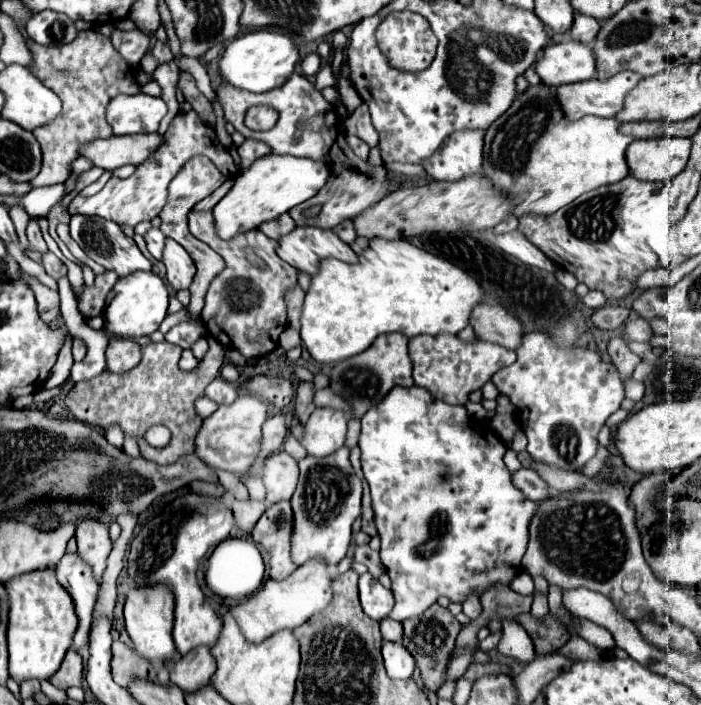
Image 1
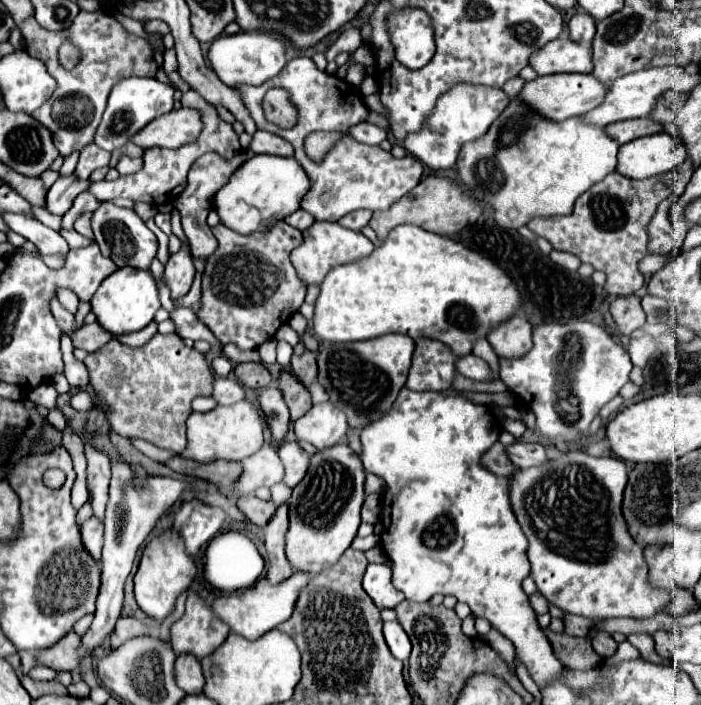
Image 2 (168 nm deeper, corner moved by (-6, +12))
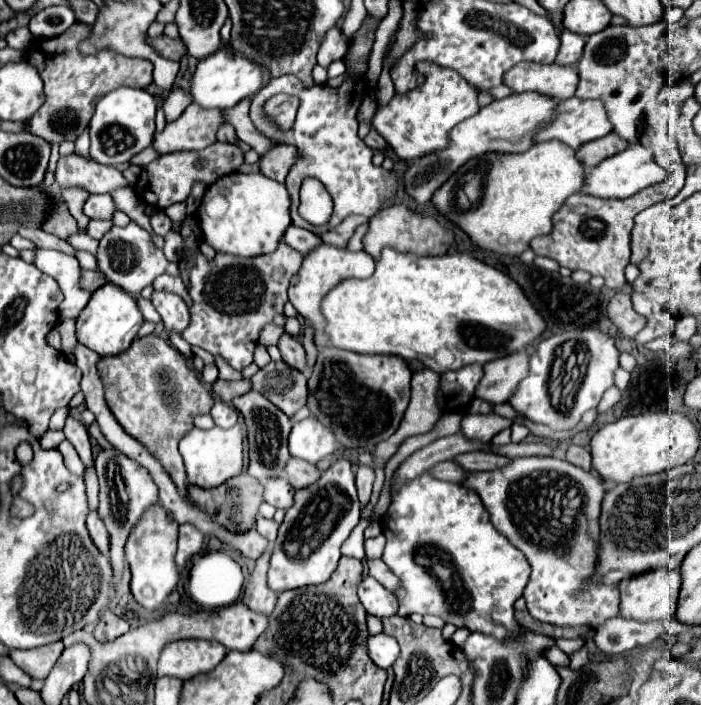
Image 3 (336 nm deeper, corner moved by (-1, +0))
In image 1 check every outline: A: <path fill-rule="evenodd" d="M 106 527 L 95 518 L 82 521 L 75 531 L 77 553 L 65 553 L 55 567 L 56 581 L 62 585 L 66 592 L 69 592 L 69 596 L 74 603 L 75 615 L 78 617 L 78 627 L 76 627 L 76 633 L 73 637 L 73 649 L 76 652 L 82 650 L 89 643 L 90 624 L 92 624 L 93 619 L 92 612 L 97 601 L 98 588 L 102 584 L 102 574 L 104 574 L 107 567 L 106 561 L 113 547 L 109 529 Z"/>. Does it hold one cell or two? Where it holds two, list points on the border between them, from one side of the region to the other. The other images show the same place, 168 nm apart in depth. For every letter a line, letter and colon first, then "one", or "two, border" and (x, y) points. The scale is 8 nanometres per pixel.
A: two, border (77, 552), (77, 555), (90, 569), (98, 587)

